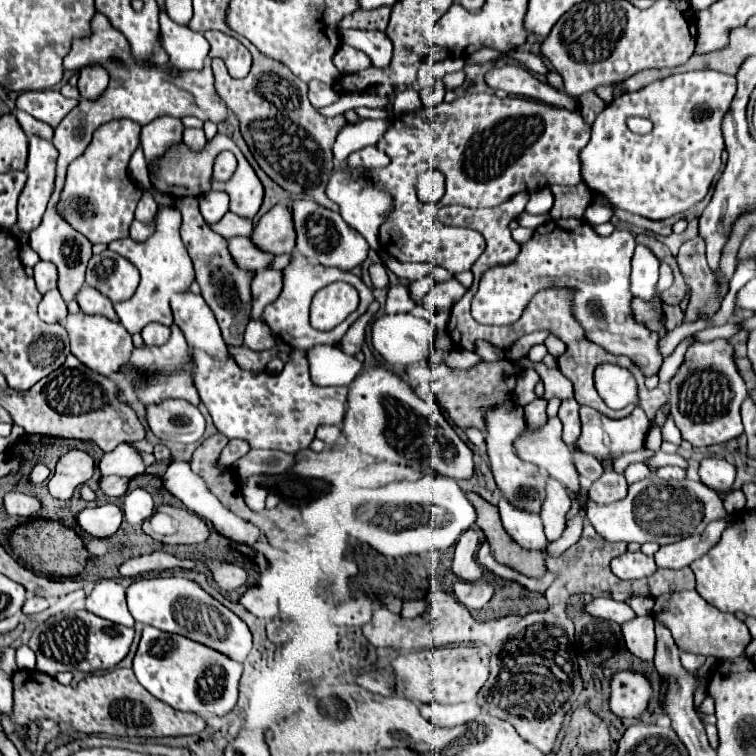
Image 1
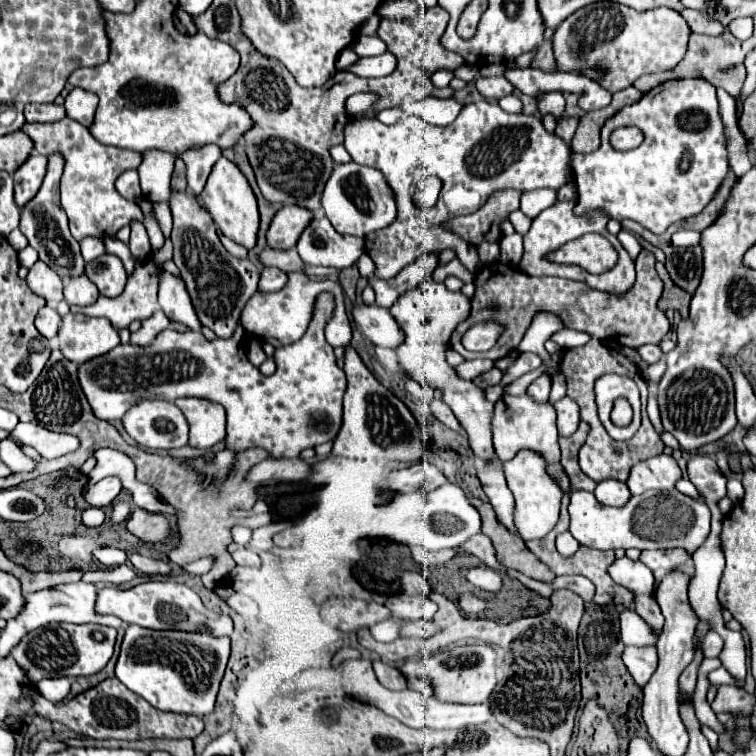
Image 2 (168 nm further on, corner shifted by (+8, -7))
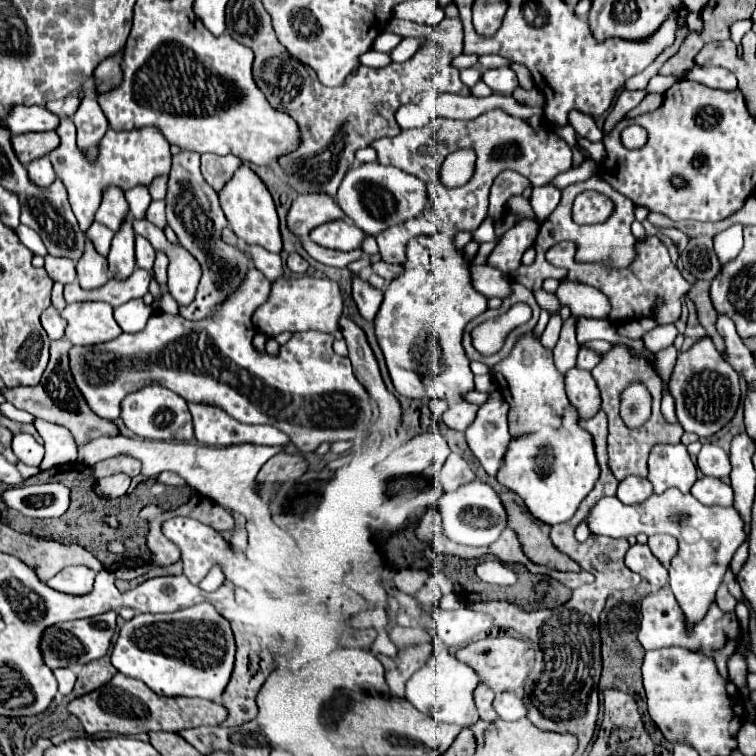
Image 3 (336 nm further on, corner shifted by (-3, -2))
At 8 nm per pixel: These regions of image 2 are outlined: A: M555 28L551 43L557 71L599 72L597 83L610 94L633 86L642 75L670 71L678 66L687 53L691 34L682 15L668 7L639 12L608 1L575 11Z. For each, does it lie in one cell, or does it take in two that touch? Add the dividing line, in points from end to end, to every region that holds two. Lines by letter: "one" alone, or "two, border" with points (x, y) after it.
A: one

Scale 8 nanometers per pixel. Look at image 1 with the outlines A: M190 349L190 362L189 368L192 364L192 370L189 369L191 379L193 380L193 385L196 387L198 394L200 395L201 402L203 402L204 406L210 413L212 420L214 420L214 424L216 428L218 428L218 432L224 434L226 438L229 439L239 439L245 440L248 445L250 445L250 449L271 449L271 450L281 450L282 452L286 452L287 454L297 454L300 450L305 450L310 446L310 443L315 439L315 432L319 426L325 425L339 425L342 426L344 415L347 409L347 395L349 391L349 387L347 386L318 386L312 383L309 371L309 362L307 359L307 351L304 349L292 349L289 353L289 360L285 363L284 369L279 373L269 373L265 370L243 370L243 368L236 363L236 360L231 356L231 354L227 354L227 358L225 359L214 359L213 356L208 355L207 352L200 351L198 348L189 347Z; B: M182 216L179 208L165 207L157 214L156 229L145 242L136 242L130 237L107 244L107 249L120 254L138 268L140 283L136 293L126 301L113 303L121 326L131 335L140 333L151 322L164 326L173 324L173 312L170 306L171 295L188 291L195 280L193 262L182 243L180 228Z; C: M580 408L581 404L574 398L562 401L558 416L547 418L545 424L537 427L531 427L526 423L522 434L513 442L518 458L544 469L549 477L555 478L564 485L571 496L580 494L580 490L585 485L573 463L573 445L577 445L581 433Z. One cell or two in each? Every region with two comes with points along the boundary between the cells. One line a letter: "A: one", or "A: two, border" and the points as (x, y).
A: one
B: one
C: two, border (558, 416), (562, 425), (561, 439), (572, 447)

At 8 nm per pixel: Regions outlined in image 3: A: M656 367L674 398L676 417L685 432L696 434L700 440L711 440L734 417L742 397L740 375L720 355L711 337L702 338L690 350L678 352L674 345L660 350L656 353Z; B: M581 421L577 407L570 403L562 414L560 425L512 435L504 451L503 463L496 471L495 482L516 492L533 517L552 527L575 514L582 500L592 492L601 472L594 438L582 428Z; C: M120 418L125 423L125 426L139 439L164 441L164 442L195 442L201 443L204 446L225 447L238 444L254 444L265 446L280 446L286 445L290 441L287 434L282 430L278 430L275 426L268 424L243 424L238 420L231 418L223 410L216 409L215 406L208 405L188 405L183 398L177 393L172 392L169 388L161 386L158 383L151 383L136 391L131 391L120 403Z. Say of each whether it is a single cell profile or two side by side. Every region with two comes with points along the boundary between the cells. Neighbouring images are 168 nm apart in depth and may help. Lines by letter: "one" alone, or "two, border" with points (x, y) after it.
A: two, border (678, 352), (670, 371), (668, 383)
B: one
C: two, border (188, 405), (193, 424), (194, 439)

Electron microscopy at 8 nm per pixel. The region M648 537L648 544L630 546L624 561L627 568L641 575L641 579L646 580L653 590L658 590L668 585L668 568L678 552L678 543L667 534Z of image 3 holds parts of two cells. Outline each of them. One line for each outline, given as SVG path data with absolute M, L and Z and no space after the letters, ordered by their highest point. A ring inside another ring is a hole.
M657 534L648 537L648 546L651 552L661 561L661 564L669 568L671 559L676 557L678 552L678 543L676 539L667 534Z
M636 543L630 546L624 561L627 568L641 575L641 579L646 580L653 590L668 585L668 568L655 557L648 544Z

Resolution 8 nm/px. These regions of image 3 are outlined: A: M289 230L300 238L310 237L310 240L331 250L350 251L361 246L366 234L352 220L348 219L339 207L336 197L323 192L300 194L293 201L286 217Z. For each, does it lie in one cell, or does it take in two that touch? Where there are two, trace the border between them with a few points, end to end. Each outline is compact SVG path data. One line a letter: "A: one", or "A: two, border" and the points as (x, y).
A: two, border (347, 219), (333, 219), (321, 223), (309, 235)

